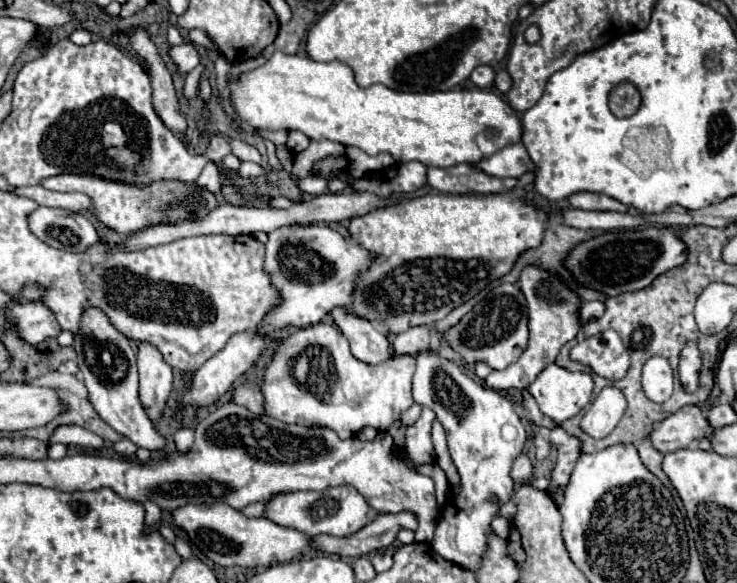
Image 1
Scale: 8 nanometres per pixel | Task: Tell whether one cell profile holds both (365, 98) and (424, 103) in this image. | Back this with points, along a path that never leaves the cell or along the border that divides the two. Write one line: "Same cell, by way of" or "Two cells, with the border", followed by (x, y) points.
Same cell, by way of (395, 97)

